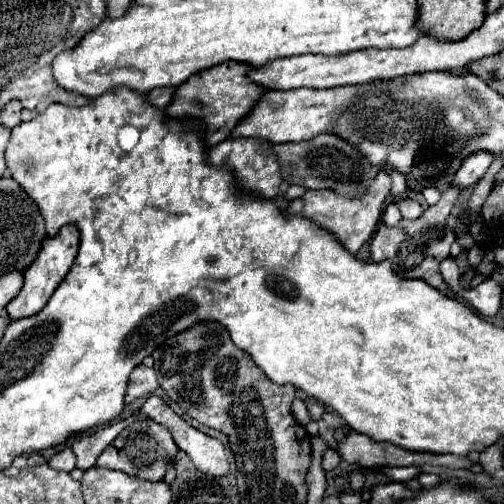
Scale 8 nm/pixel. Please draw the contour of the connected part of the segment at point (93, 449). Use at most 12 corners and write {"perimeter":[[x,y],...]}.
{"perimeter":[[135,416],[85,434],[71,446],[75,468],[89,470]]}

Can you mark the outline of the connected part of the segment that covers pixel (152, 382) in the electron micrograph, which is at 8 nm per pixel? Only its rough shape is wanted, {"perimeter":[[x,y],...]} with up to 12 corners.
{"perimeter":[[141,364],[131,372],[125,402],[159,388],[155,370]]}

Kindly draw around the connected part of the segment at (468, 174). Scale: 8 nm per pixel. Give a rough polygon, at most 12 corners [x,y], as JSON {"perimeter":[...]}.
{"perimeter":[[475,152],[465,158],[453,184],[457,190],[475,186],[493,156]]}

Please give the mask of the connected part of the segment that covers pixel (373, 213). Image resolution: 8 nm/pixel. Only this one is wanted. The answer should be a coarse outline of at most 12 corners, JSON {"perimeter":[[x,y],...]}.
{"perimeter":[[379,170],[359,198],[305,190],[301,216],[351,254],[371,240],[391,178]]}

